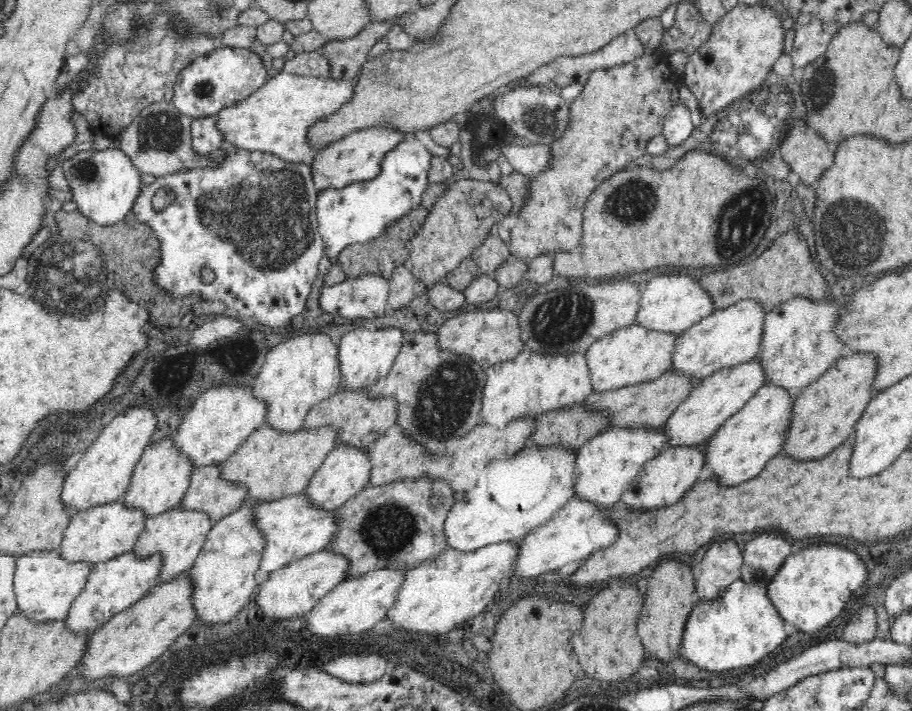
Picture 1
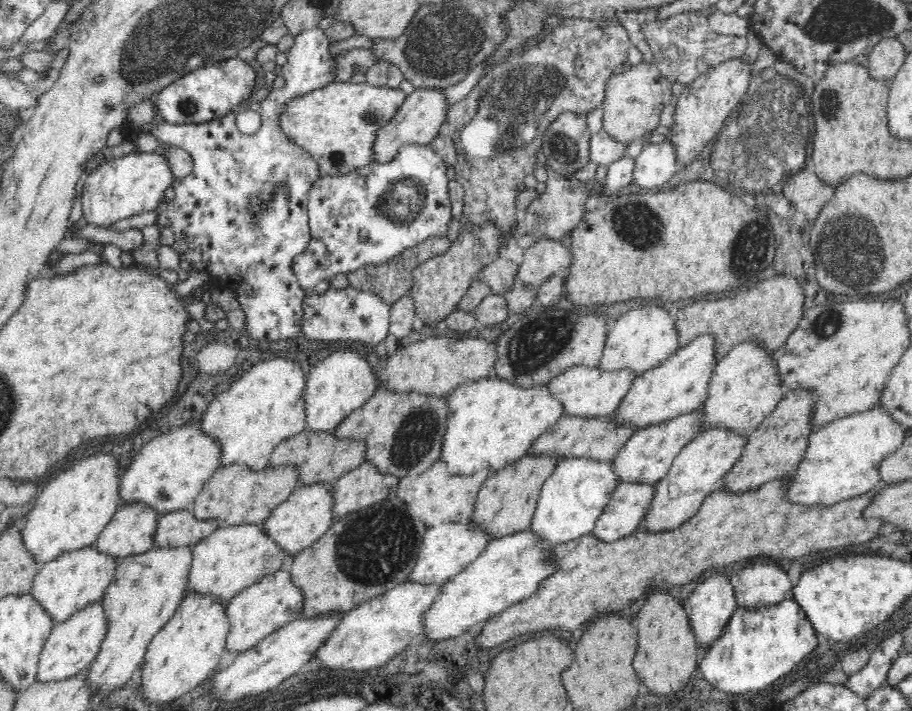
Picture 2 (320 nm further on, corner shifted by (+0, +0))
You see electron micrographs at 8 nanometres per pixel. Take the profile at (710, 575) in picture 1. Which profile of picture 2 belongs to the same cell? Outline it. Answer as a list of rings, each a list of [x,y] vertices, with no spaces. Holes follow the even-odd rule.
[[[719,571],[698,584],[686,598],[684,608],[694,633],[704,648],[720,636],[737,605],[730,578]]]

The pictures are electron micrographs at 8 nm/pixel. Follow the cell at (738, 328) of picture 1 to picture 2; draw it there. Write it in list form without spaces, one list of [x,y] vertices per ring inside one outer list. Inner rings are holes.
[[[709,332],[699,334],[679,346],[658,366],[637,375],[613,416],[617,416],[618,420],[628,419],[640,430],[700,407],[709,396],[710,382],[719,361],[717,348],[717,336]]]

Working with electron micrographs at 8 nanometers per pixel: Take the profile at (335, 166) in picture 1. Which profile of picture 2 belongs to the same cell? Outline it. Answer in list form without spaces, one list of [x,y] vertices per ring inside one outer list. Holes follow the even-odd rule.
[[[417,88],[412,94],[406,96],[390,120],[378,128],[370,149],[369,160],[376,164],[388,164],[394,160],[401,146],[407,144],[429,145],[439,133],[439,128],[446,119],[448,103],[442,92],[443,90],[440,89]]]

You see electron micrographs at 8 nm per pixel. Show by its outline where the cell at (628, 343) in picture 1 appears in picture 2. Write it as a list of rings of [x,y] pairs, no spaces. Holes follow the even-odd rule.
[[[577,364],[569,366],[562,374],[555,376],[548,382],[550,391],[558,397],[564,405],[566,415],[600,416],[614,415],[622,399],[637,377],[636,371],[630,367],[617,369],[602,369],[600,365]]]

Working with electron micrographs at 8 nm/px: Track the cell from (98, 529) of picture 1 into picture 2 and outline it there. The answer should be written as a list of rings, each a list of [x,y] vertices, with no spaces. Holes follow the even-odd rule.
[[[95,543],[70,549],[40,564],[31,592],[53,616],[54,624],[59,623],[90,601],[103,598],[106,587],[114,579],[117,561],[116,555],[102,551]]]

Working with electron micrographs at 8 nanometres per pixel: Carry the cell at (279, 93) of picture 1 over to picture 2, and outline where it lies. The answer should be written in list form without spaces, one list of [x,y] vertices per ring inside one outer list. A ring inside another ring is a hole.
[[[332,81],[331,83],[326,84],[324,88],[312,90],[302,96],[294,96],[286,101],[278,119],[279,129],[294,144],[310,153],[310,156],[318,163],[322,176],[338,176],[370,163],[369,156],[374,135],[378,128],[390,120],[406,98],[400,89],[376,87],[368,82],[356,84],[356,82]]]

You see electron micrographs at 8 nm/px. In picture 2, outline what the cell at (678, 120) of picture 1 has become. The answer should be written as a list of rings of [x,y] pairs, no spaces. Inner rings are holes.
[[[666,138],[658,144],[646,142],[635,165],[634,183],[638,183],[643,191],[660,190],[661,184],[676,175],[680,168],[674,141]]]

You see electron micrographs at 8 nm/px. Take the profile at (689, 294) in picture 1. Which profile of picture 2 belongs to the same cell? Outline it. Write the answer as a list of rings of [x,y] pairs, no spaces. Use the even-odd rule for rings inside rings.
[[[654,302],[632,303],[627,312],[610,324],[600,367],[608,370],[630,367],[636,374],[640,374],[646,369],[658,366],[679,347],[676,320],[672,321],[672,316],[662,304],[658,306]]]

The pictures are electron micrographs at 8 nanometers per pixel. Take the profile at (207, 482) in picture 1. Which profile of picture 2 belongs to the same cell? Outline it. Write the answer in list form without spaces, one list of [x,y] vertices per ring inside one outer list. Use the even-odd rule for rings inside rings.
[[[193,509],[168,511],[158,520],[154,544],[162,547],[195,545],[221,525],[220,519],[198,519]]]

